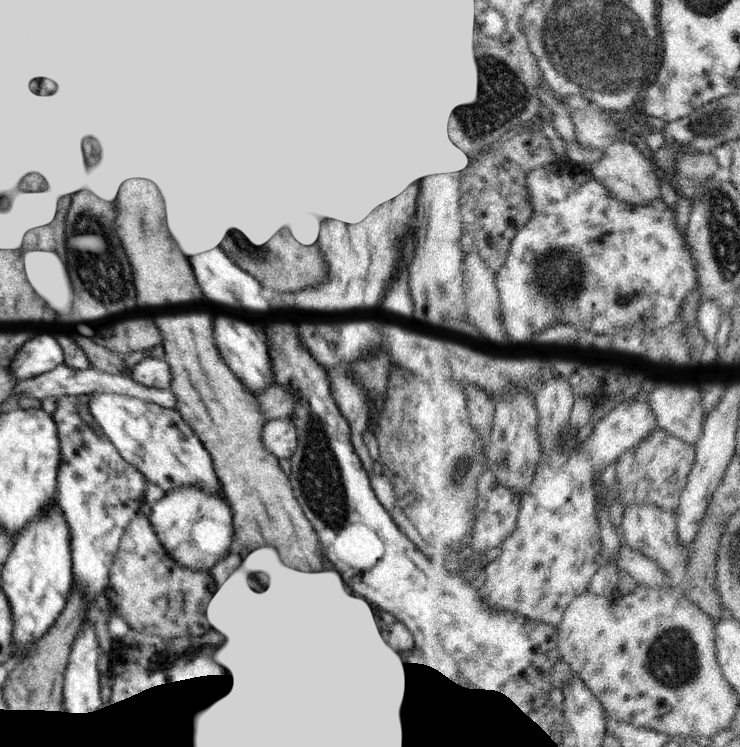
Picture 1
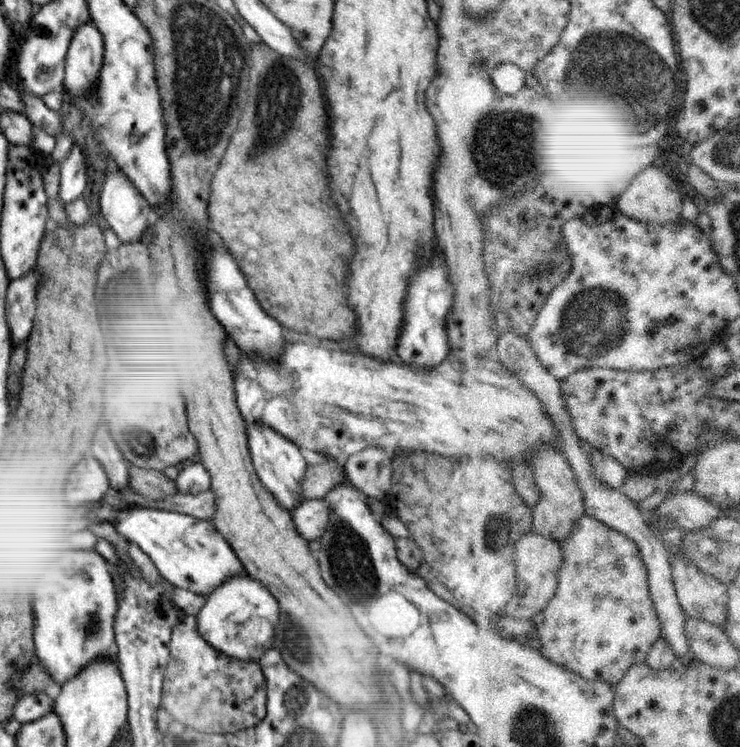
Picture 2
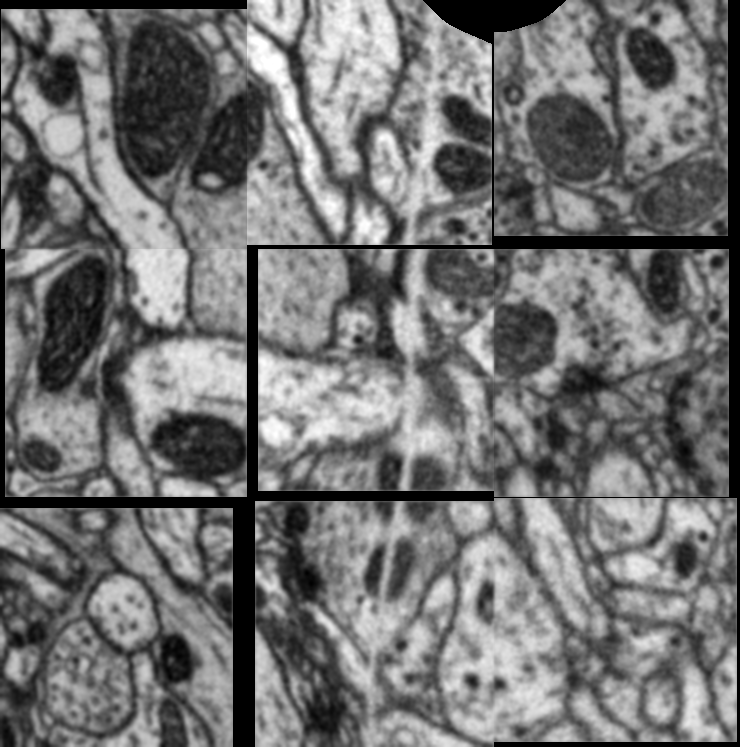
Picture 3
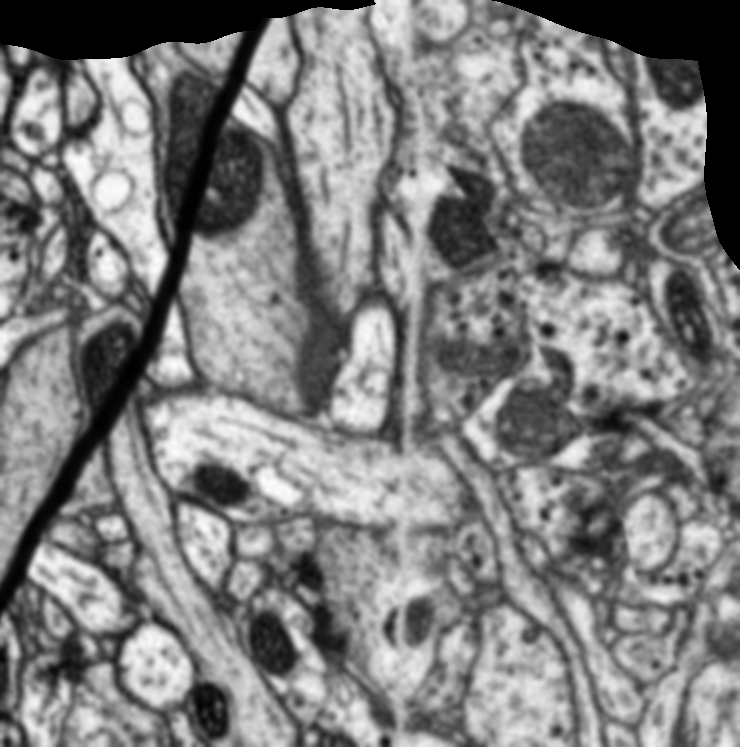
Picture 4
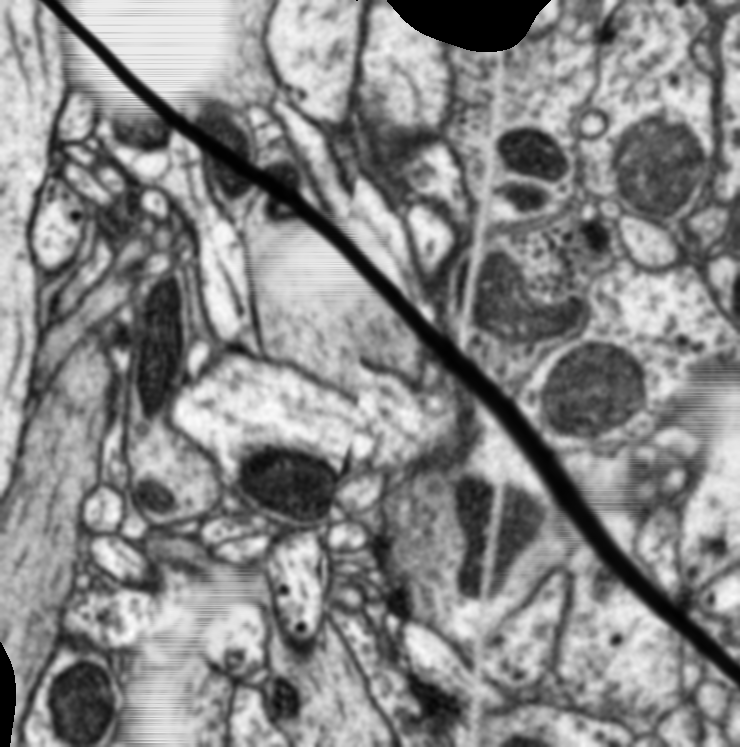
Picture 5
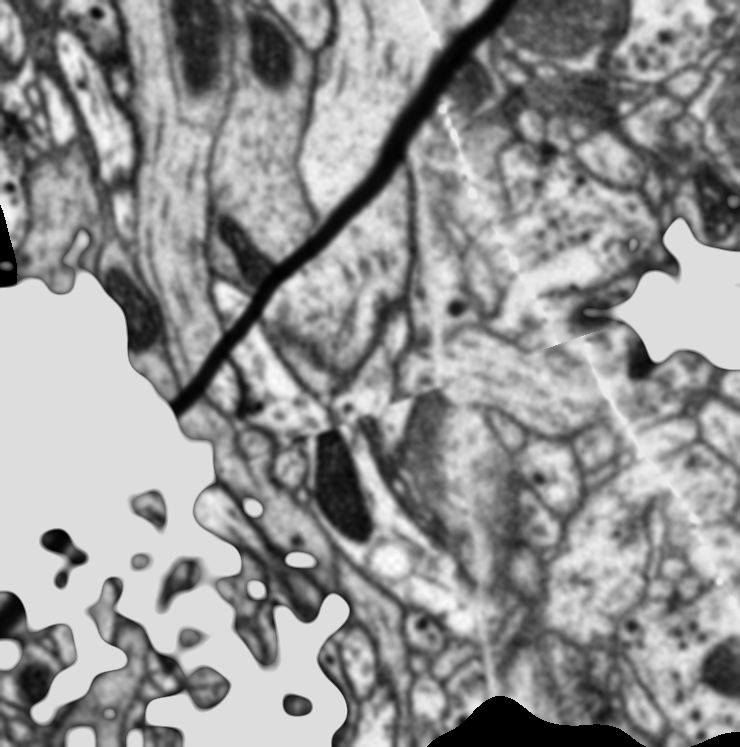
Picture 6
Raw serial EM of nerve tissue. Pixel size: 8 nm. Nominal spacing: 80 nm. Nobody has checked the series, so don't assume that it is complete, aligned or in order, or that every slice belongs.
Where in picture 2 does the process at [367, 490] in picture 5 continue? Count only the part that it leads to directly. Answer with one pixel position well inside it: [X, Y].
[320, 478]

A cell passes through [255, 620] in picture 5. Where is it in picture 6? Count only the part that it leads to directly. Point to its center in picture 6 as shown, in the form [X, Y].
[228, 586]

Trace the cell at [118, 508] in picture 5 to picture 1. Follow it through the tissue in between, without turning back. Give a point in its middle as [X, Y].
[43, 354]

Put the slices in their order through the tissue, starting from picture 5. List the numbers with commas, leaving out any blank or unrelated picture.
5, 3, 4, 2, 1, 6

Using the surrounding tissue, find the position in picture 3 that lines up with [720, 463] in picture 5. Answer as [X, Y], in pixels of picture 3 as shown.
[606, 439]

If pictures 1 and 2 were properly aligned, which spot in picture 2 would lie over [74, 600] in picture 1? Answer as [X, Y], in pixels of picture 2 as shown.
[134, 715]

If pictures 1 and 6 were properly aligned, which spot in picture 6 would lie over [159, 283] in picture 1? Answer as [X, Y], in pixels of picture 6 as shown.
[181, 319]

